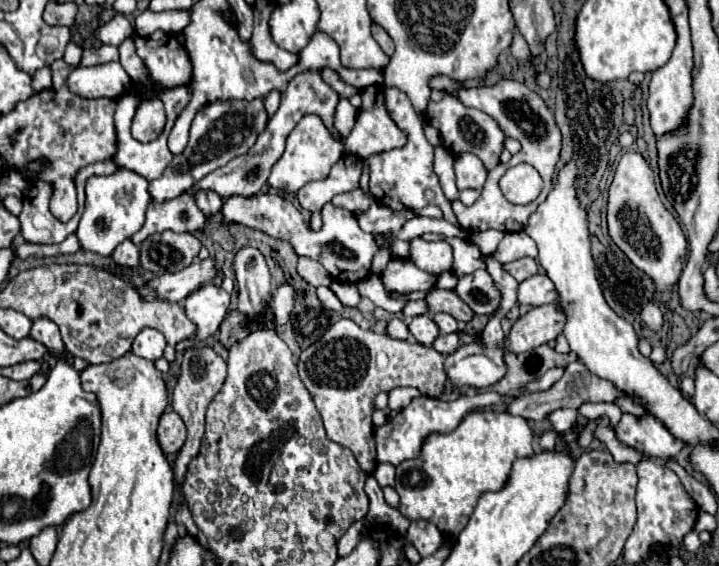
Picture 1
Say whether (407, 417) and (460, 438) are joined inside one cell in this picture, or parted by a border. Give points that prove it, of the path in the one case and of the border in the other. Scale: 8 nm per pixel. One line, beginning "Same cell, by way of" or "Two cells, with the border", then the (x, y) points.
Two cells, with the border (395, 467), (406, 460), (417, 458), (420, 455), (424, 440), (430, 434), (449, 434), (460, 425), (466, 414), (475, 411), (475, 409), (496, 407)

